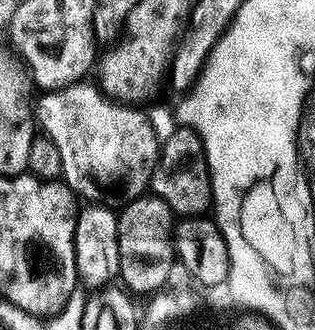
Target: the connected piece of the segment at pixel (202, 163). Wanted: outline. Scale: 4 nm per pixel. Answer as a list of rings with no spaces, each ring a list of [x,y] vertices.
[[[176,126],[171,136],[161,143],[161,158],[157,161],[151,178],[150,190],[164,199],[179,217],[199,217],[212,206],[211,174],[203,142],[192,127]]]

